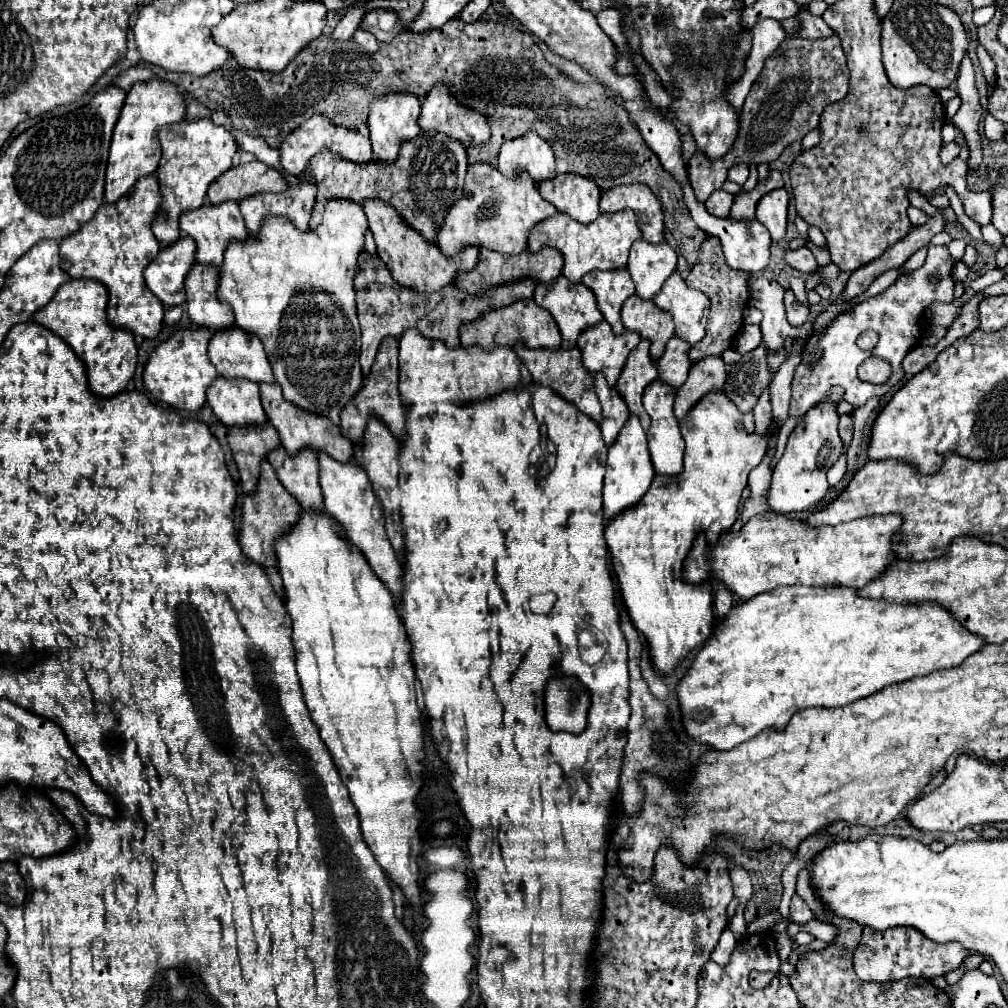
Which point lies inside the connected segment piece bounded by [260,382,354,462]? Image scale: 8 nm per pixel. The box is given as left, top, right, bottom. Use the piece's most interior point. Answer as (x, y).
(298, 429)

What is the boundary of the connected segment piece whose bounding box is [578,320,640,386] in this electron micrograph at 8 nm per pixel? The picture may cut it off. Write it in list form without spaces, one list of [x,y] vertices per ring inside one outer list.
[[[604,320],[586,328],[582,336],[578,336],[578,348],[582,352],[584,366],[592,374],[602,372],[608,380],[608,386],[616,386],[626,358],[638,346],[638,342],[640,334],[636,334],[636,330],[624,330],[620,336],[616,336]]]

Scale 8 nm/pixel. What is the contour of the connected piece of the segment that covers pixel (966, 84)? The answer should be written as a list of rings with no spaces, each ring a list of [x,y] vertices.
[[[966,56],[962,60],[958,78],[956,78],[956,88],[958,88],[958,96],[962,100],[958,112],[954,118],[950,118],[948,122],[952,126],[956,126],[966,140],[968,146],[968,170],[978,170],[982,164],[982,142],[980,142],[979,122],[982,115],[980,96],[974,84],[974,68],[970,58]]]

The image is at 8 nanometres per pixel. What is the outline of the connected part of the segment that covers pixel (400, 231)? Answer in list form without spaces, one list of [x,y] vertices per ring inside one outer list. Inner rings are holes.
[[[366,198],[362,202],[362,208],[368,218],[368,228],[372,230],[374,240],[376,240],[376,254],[386,262],[388,270],[392,272],[394,280],[400,286],[408,286],[408,288],[422,290],[422,292],[424,290],[434,292],[434,290],[444,288],[446,284],[452,284],[458,272],[474,270],[478,262],[478,248],[466,246],[464,250],[460,250],[460,256],[446,258],[436,244],[426,242],[420,234],[416,234],[416,230],[410,230],[404,218],[400,218],[400,214],[396,214],[396,210],[388,206],[388,202]]]

